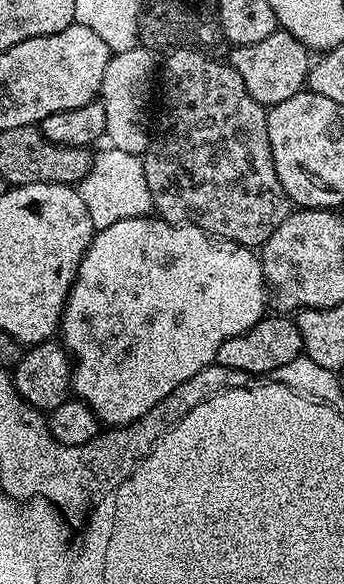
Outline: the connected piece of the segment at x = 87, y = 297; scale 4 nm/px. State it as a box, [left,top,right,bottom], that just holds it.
[59,216,267,427]

